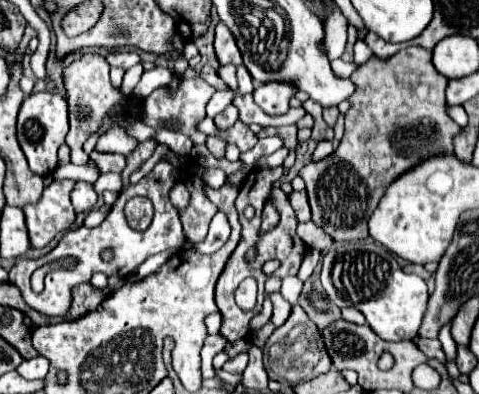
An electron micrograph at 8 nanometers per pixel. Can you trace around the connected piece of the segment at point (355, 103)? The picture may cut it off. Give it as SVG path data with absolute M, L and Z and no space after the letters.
M422 47L400 49L396 55L388 59L380 59L372 55L360 69L356 69L350 77L356 85L356 93L352 93L350 103L352 109L346 113L346 133L340 141L340 147L326 159L308 163L300 169L300 177L306 183L308 203L312 209L312 221L322 227L334 241L352 241L368 237L368 219L376 209L378 201L384 195L386 185L394 181L396 175L414 167L420 159L450 153L452 137L460 133L460 127L446 113L446 83L432 65L432 53Z

